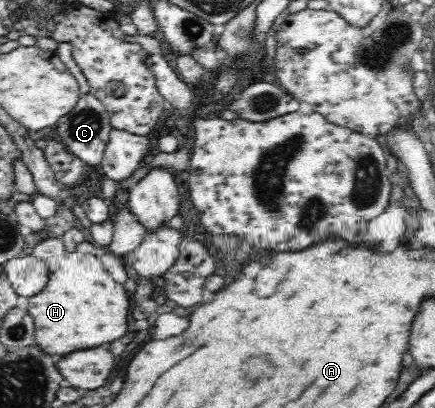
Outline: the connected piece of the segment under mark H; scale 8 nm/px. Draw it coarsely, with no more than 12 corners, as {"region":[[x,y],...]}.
{"region":[[100,256],[47,259],[27,297],[59,357],[126,334],[130,299]]}

